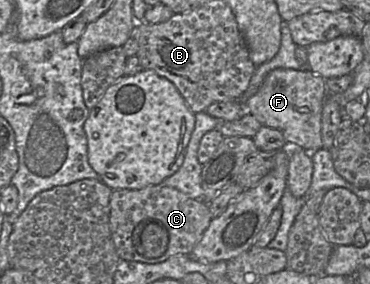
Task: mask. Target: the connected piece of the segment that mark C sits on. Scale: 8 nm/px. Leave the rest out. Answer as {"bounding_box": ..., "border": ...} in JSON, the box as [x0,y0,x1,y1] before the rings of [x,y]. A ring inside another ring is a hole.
{"bounding_box":[110,185,212,264],"border":[[[165,185],[147,186],[140,190],[117,189],[110,197],[110,232],[121,260],[157,264],[178,254],[190,255],[201,240],[212,217],[208,204],[202,200],[190,198],[185,193]]]}

